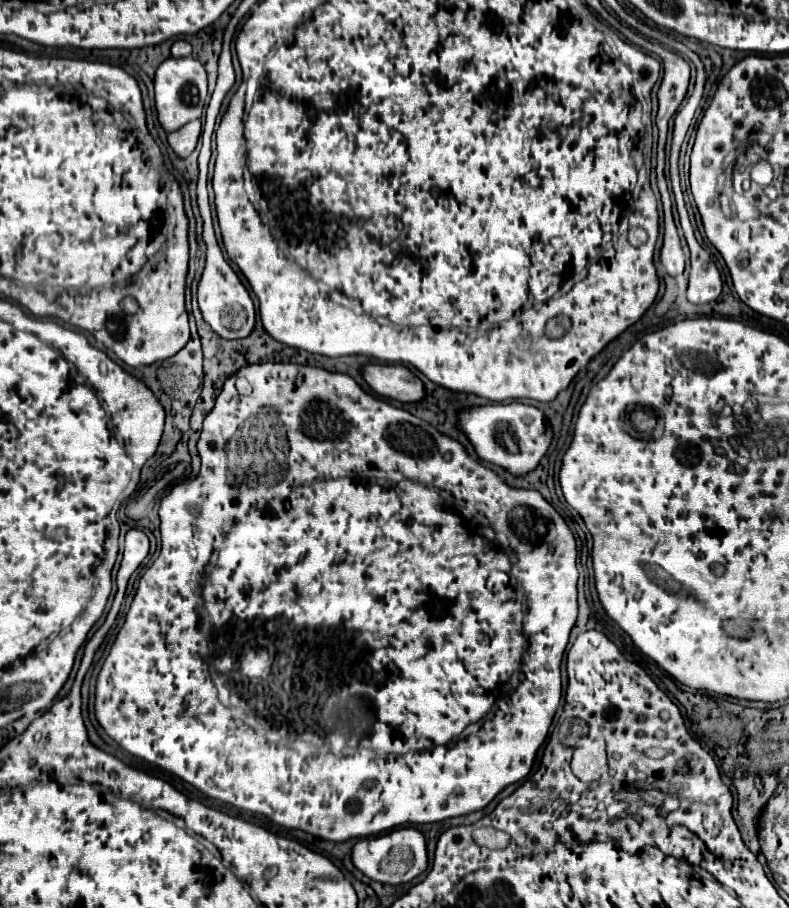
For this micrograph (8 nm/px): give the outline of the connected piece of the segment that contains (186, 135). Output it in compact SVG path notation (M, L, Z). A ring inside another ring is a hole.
M192 120L184 124L184 128L178 128L176 132L168 134L168 144L180 158L186 158L196 148L198 136L200 136L200 120Z

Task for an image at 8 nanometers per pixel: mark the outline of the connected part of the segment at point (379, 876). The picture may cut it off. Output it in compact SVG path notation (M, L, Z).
M396 828L388 834L356 842L356 846L352 848L352 862L360 872L364 872L372 880L384 884L404 884L426 870L428 866L426 842L422 832L418 832L416 828Z

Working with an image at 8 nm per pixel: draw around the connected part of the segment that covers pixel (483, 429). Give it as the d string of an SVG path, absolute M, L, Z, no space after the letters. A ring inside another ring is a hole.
M510 402L510 404L488 404L480 408L472 408L460 412L458 416L462 432L466 432L468 440L474 444L476 454L484 462L492 462L496 466L506 468L510 474L528 474L540 462L550 446L550 430L546 430L544 414L528 404Z

